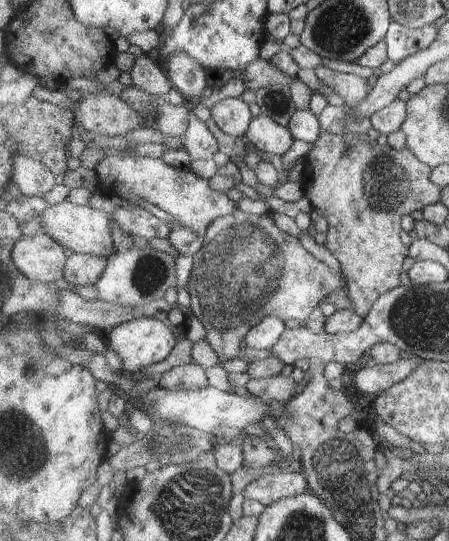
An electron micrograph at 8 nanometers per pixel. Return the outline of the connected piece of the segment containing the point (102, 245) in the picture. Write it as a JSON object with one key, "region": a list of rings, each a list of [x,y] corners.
{"region":[[[69,201],[48,205],[39,216],[43,220],[42,231],[49,233],[57,243],[73,251],[74,254],[109,258],[116,252],[111,237],[111,215],[89,206],[79,206]]]}

